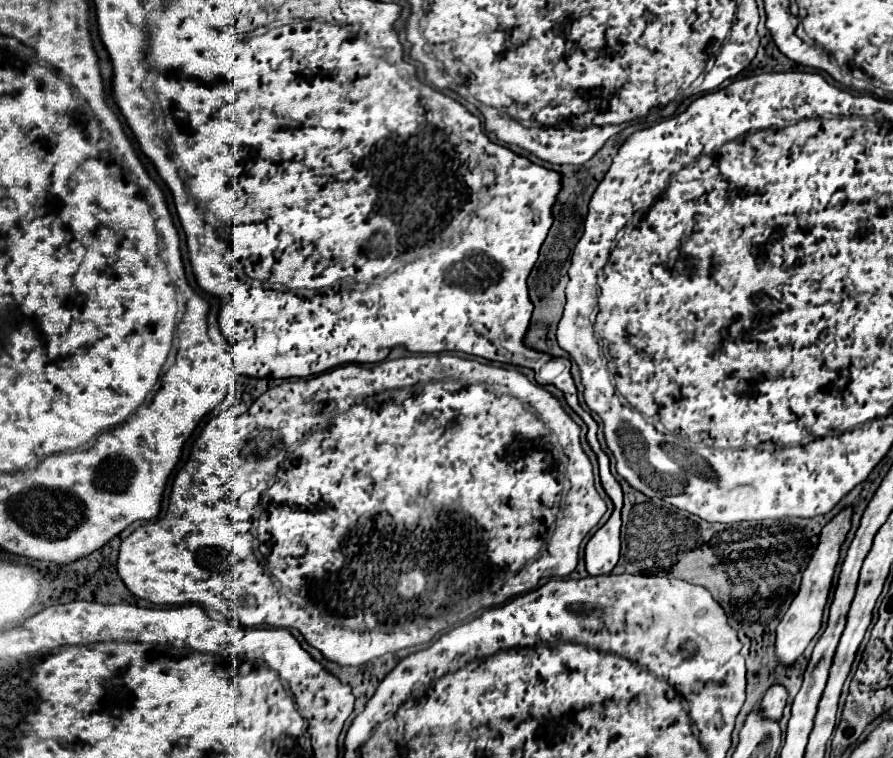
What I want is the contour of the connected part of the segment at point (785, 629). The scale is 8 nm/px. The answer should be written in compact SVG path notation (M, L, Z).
M844 507L832 521L828 521L820 533L820 541L814 549L814 555L802 575L800 581L800 589L790 605L790 609L786 611L786 615L782 617L782 621L776 627L776 643L774 643L774 653L776 659L784 665L790 667L794 665L794 661L804 653L804 649L808 647L808 643L812 641L812 637L818 633L820 623L822 623L822 611L828 599L828 591L832 585L832 573L834 567L838 563L838 553L840 553L840 545L846 539L846 533L850 531L850 519L852 519L852 507Z

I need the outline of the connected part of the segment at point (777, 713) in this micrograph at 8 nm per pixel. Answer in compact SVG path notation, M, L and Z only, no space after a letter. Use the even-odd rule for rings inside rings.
M780 685L770 687L758 705L760 713L764 713L764 717L768 717L770 721L780 721L784 705L786 705L786 697L788 697L788 693L784 687L780 687Z

